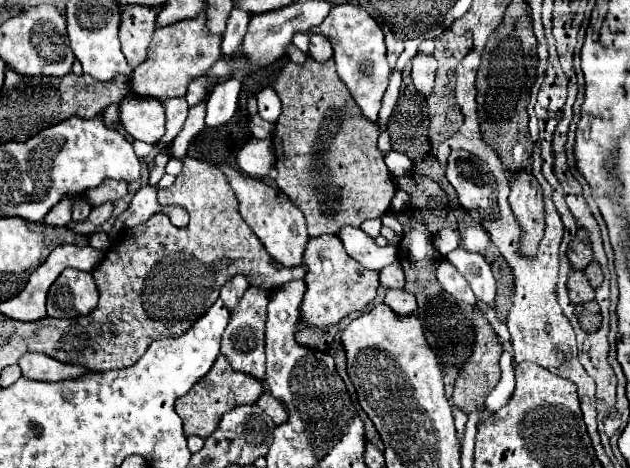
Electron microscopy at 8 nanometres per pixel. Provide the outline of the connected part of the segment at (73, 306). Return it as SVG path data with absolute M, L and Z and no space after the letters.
M66 268L51 285L47 295L49 317L87 315L97 307L99 291L91 273Z

